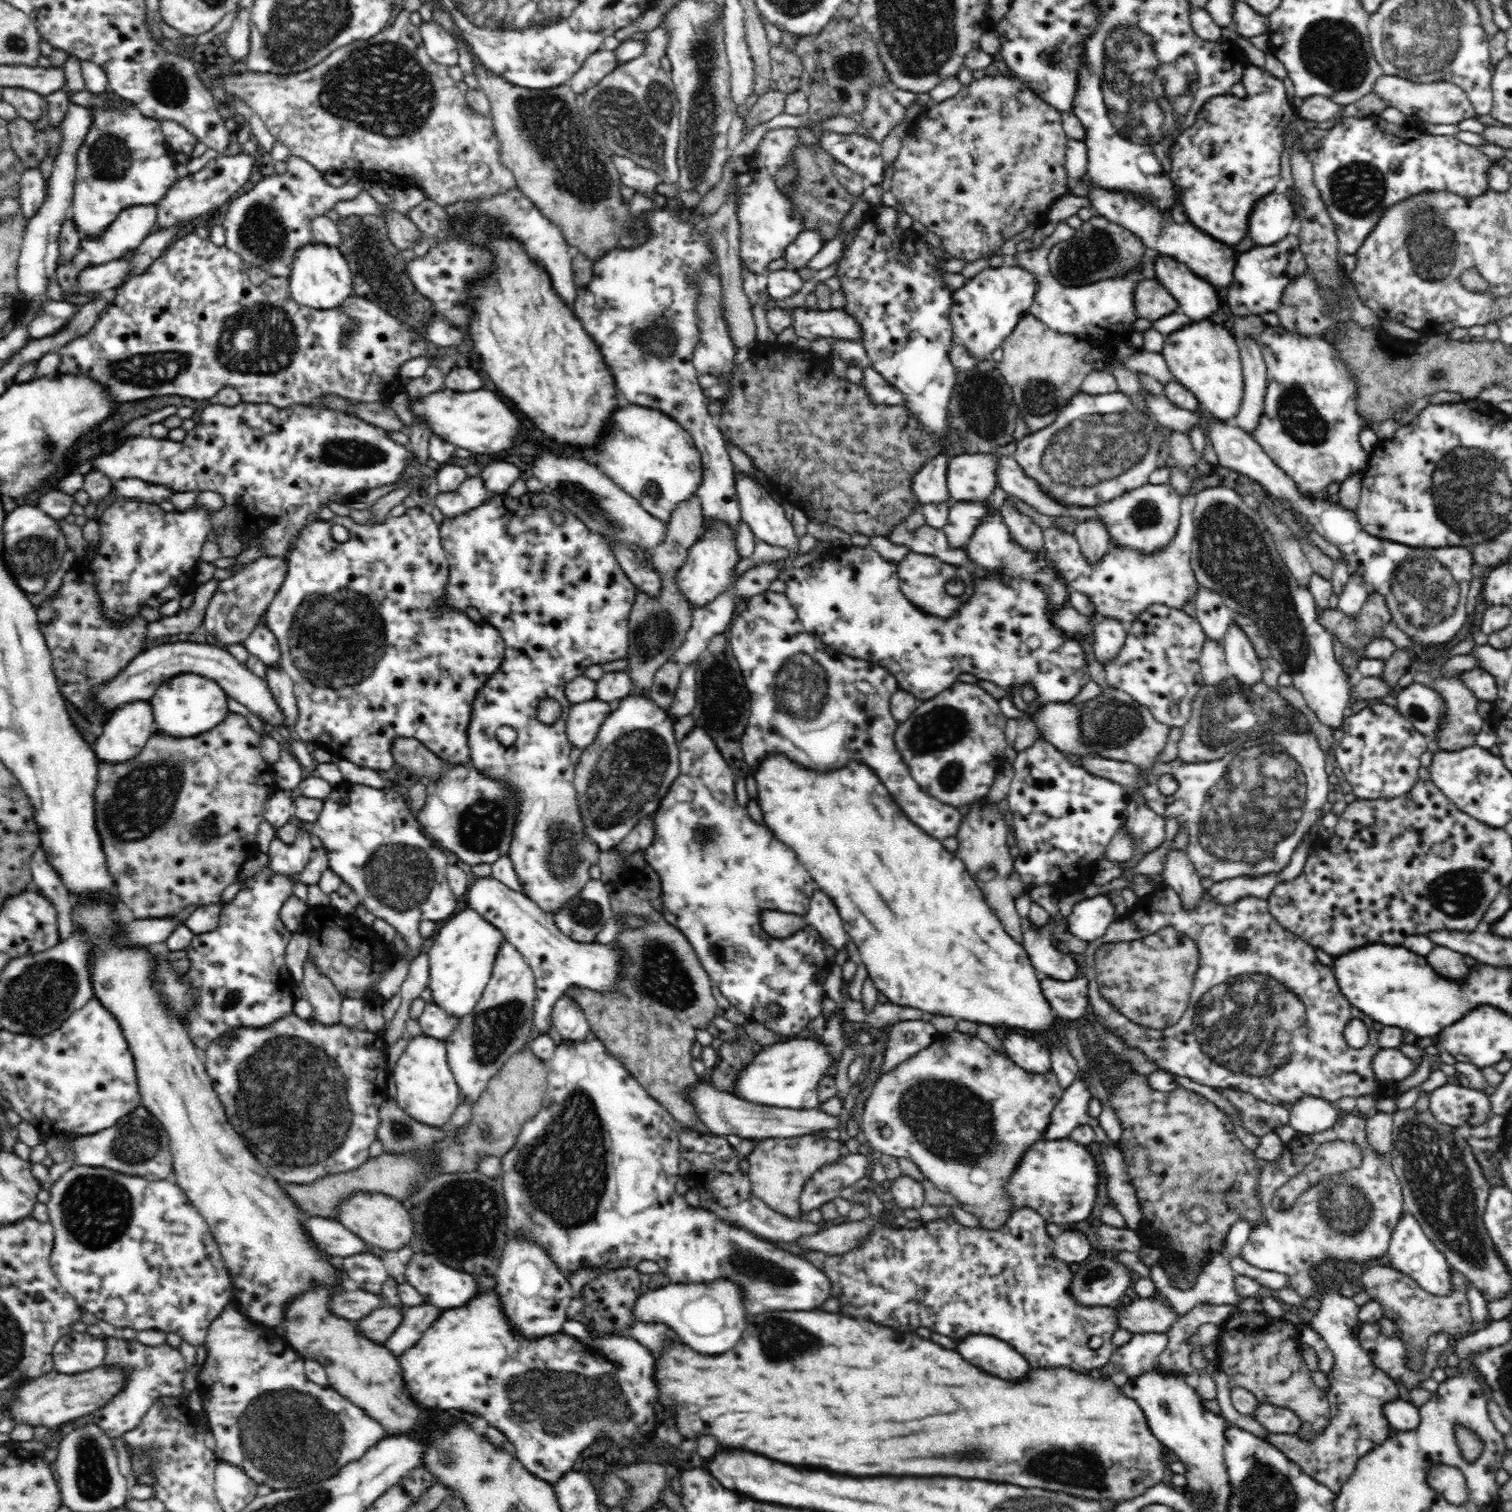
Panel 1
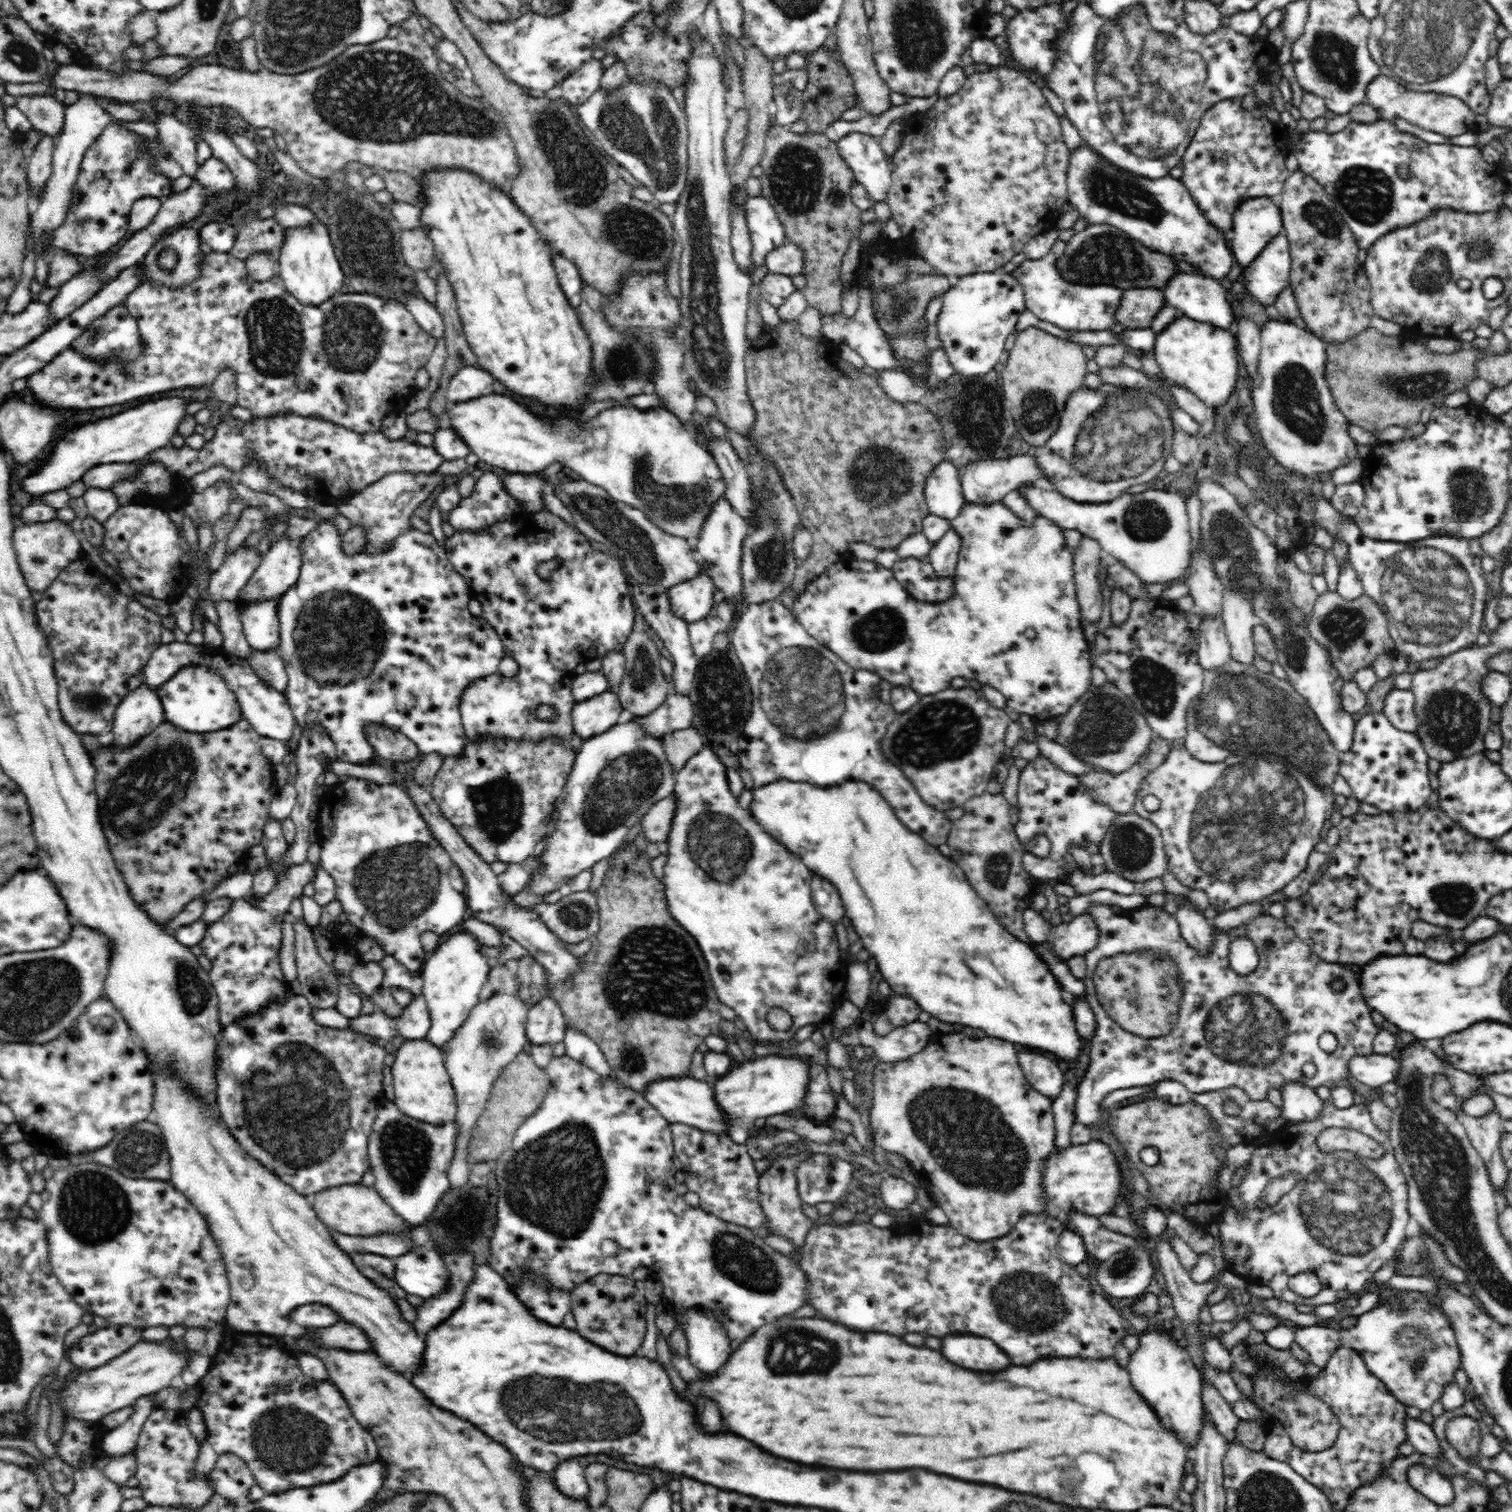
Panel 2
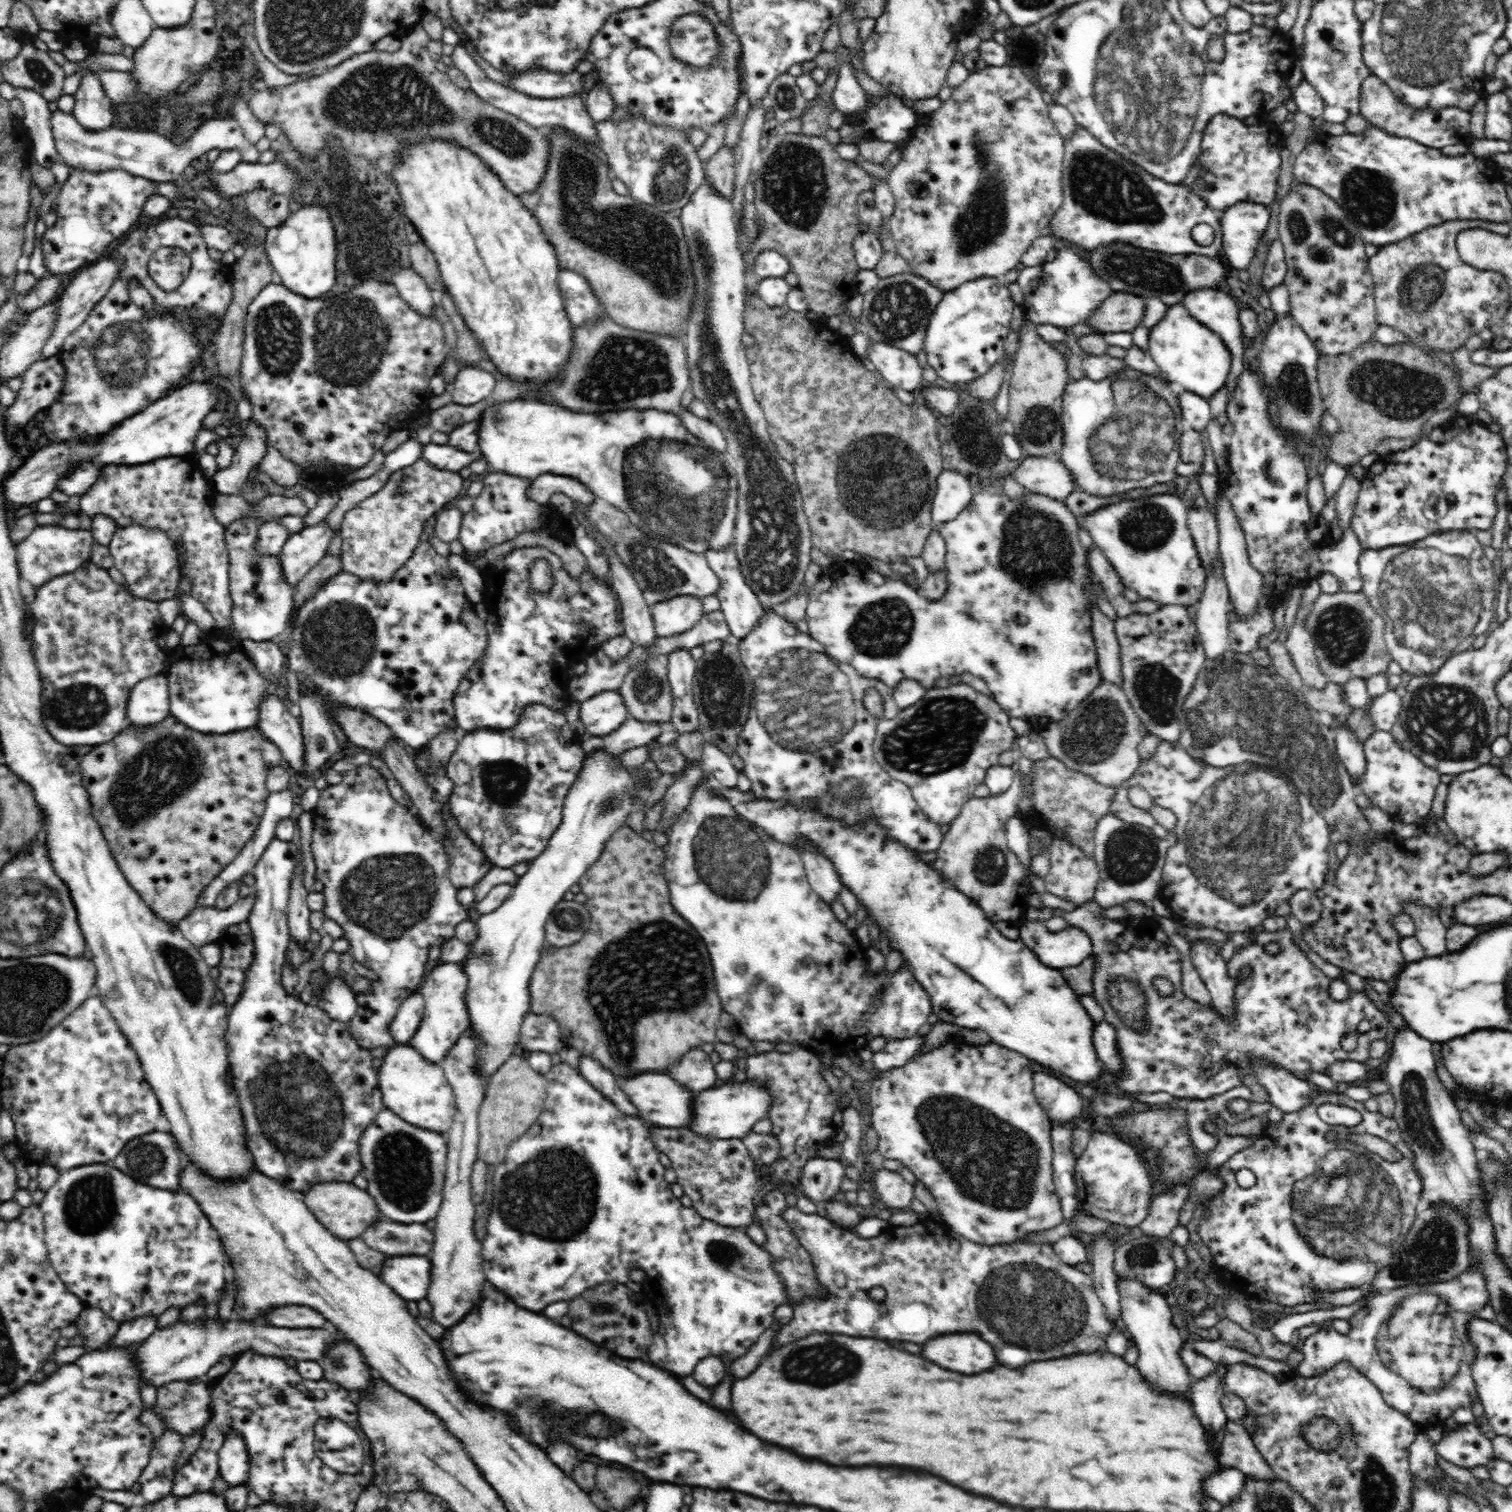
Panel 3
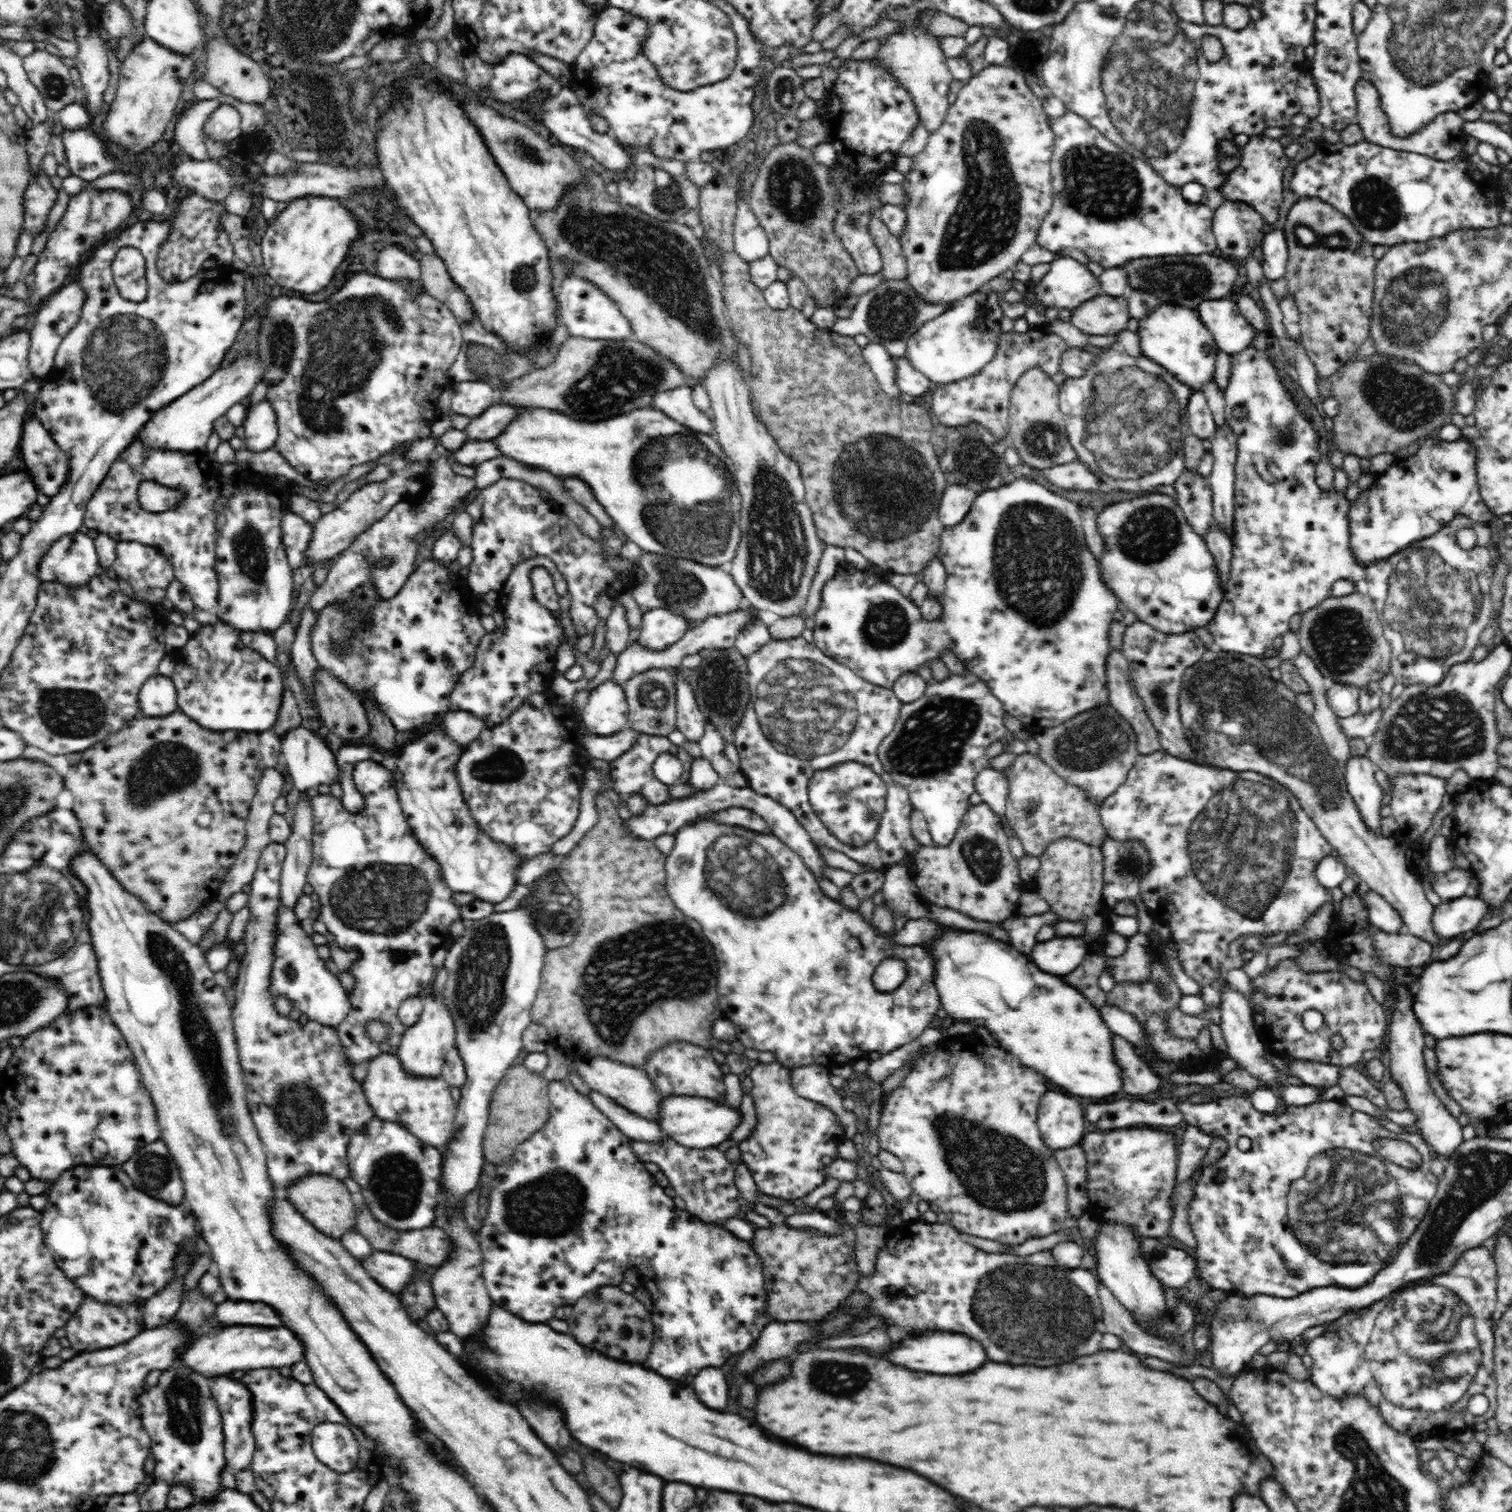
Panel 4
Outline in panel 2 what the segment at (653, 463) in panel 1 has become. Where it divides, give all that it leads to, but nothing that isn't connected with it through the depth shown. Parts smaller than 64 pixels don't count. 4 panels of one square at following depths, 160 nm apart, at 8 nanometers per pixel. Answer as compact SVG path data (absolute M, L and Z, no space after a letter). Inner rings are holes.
M490 393L489 396L476 397L474 400L452 403L445 409L444 419L446 426L462 436L464 444L478 455L480 461L498 466L503 472L525 475L542 472L554 462L560 462L576 476L604 488L614 500L642 509L664 532L687 541L688 538L697 539L700 536L702 524L710 514L712 504L725 498L726 483L713 455L700 444L692 429L680 421L680 417L662 406L640 410L634 406L610 408L588 422L580 422L578 418L542 418L532 412L534 410L528 410L506 396Z

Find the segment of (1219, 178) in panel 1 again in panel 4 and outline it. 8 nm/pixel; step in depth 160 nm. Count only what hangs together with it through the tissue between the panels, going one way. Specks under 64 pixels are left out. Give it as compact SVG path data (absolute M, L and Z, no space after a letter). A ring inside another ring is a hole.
M1265 135L1250 136L1250 142L1246 148L1238 150L1232 142L1221 142L1218 144L1220 154L1224 156L1240 156L1240 166L1236 168L1236 172L1228 172L1228 176L1224 176L1222 190L1218 194L1224 194L1228 200L1246 202L1256 212L1262 215L1266 224L1274 224L1280 216L1280 208L1284 202L1284 170L1288 166L1288 158L1284 153L1284 145L1278 140L1272 139Z

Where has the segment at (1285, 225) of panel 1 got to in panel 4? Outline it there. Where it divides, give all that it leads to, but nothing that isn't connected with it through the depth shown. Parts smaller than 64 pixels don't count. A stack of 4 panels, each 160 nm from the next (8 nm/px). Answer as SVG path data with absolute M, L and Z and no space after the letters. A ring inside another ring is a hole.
M1224 201L1214 210L1212 223L1218 250L1241 267L1248 255L1258 253L1264 223L1249 204Z

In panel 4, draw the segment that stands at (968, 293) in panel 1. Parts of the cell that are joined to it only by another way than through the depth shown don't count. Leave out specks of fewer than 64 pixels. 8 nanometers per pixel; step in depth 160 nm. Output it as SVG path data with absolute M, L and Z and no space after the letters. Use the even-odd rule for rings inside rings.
M993 290L990 294L978 291L972 296L962 296L941 316L918 328L918 332L908 340L904 358L934 384L960 383L978 374L994 359L1003 334L1002 309L1000 298Z

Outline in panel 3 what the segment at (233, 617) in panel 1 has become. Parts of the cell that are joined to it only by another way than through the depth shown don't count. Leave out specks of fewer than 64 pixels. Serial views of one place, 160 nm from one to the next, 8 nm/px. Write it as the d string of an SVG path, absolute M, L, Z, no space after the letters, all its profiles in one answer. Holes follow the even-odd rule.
M324 520L290 534L282 552L276 556L282 563L282 573L290 585L295 587L327 555L334 534L336 529L328 527Z

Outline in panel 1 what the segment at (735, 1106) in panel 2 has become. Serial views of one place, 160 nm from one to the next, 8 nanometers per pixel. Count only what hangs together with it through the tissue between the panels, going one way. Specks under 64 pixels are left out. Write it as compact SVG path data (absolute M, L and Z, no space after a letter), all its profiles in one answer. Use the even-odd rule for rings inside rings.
M791 1039L784 1044L782 1041L764 1047L762 1052L747 1064L739 1079L735 1080L734 1095L764 1106L776 1108L816 1108L820 1104L817 1088L820 1079L832 1066L832 1058L824 1044L814 1040Z

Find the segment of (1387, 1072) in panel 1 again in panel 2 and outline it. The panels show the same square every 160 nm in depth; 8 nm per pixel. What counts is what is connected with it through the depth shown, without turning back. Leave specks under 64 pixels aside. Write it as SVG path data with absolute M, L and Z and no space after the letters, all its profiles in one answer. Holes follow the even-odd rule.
M1391 1054L1355 1056L1348 1061L1350 1077L1376 1090L1386 1082L1392 1082L1400 1074L1400 1061Z

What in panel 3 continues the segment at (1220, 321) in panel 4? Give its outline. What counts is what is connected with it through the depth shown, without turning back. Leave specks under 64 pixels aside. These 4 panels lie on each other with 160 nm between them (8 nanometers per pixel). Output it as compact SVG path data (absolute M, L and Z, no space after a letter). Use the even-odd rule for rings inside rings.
M1196 288L1192 292L1186 292L1184 296L1181 297L1180 303L1188 309L1190 315L1198 320L1201 324L1204 324L1212 332L1220 335L1224 345L1227 346L1228 351L1232 354L1232 364L1231 371L1227 378L1227 388L1229 389L1229 398L1228 400L1232 402L1232 394L1236 390L1236 382L1241 376L1243 371L1243 354L1244 354L1244 344L1242 338L1243 331L1242 326L1239 320L1239 309L1240 305L1238 301L1232 297L1230 294L1225 293L1221 289L1214 288Z

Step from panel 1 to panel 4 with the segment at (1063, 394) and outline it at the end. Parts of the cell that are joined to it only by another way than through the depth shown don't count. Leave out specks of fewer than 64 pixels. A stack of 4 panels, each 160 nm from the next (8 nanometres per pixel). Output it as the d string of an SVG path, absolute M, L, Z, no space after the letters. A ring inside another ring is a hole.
M1032 366L1024 373L1008 400L1008 431L1022 463L1044 470L1077 461L1076 452L1064 429L1065 418L1059 407L1059 386L1039 366Z

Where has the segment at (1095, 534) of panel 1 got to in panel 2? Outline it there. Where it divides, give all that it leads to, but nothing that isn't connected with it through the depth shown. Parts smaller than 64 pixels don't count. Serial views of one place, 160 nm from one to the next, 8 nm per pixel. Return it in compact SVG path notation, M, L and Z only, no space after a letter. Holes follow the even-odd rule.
M1083 536L1077 549L1072 550L1074 559L1075 592L1080 605L1080 615L1088 624L1098 622L1102 616L1103 596L1098 581L1098 566L1102 547L1096 539Z

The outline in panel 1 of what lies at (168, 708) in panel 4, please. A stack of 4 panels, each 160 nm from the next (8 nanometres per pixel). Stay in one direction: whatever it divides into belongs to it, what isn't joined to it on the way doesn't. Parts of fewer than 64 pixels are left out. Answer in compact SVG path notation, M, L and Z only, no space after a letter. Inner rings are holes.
M135 700L115 708L103 724L103 733L92 744L92 750L100 761L122 763L134 758L146 746L148 739L155 733L152 705L149 700Z

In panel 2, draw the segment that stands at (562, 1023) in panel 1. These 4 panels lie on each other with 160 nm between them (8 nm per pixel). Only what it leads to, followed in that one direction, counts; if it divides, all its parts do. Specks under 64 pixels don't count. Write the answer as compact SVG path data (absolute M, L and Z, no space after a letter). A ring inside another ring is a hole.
M566 1026L564 1040L566 1055L574 1060L580 1060L588 1068L596 1070L600 1077L612 1077L613 1071L606 1062L603 1052L593 1038L588 1038L582 1034L581 1030L576 1030L573 1026Z

